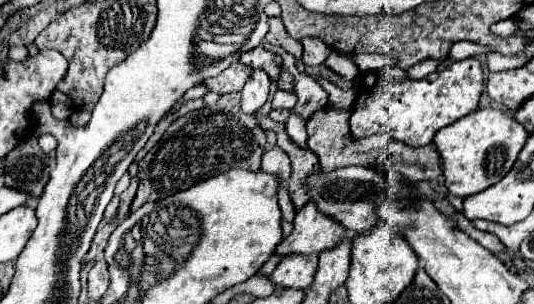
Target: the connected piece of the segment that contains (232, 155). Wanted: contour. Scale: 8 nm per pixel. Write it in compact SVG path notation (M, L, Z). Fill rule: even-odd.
M237 92L225 94L213 106L177 118L165 130L163 138L145 154L139 162L139 190L131 210L137 210L147 200L165 198L231 168L259 170L263 150L265 132L259 128L257 118L253 114L243 114Z

